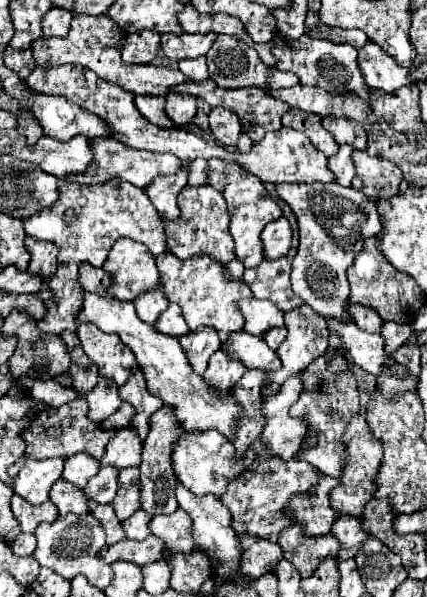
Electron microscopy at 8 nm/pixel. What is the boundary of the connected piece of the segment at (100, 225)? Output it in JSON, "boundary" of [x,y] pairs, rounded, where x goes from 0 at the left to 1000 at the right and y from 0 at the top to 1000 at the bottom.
{"boundary":[[[260,300],[227,310],[148,307],[138,337],[101,357],[63,363],[59,387],[82,400],[124,404],[138,414],[138,447],[129,464],[110,471],[110,484],[124,487],[124,511],[110,511],[110,528],[91,538],[91,551],[105,558],[180,554],[180,531],[194,514],[194,481],[185,477],[185,444],[208,441],[237,447],[255,427],[265,407],[283,397],[335,407],[363,430],[391,420],[391,397],[372,357],[354,343],[344,323],[297,303]]]}

